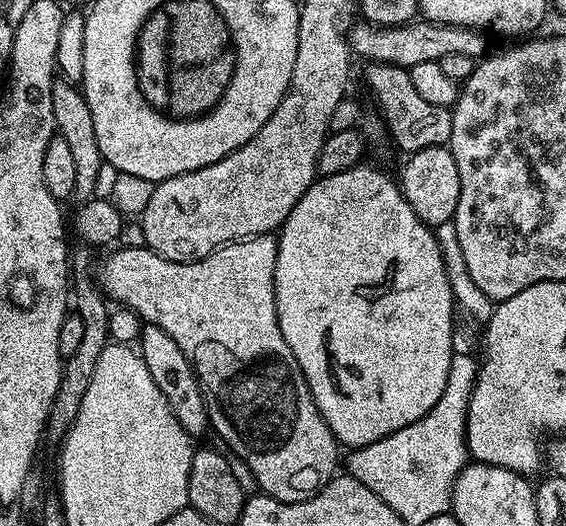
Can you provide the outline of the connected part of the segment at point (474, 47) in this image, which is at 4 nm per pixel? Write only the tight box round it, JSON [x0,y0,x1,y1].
[349,21,488,69]

